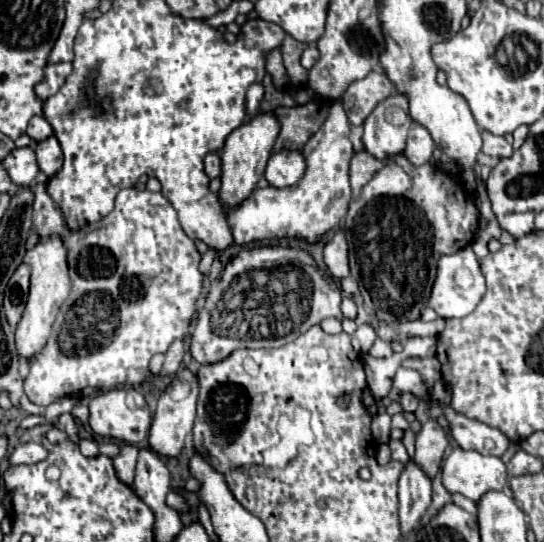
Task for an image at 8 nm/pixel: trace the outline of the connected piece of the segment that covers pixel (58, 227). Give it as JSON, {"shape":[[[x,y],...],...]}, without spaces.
{"shape":[[[36,184],[32,186],[32,192],[36,196],[34,230],[40,238],[60,234],[68,242],[72,292],[58,312],[48,344],[30,358],[30,374],[24,378],[26,396],[34,404],[48,406],[64,396],[82,392],[86,386],[100,390],[140,386],[150,376],[150,358],[158,352],[166,352],[176,338],[188,334],[196,300],[204,286],[204,274],[198,268],[200,252],[196,250],[194,240],[186,236],[178,222],[178,212],[160,192],[124,188],[116,196],[116,206],[106,218],[88,224],[74,234],[66,230],[56,204],[46,194],[46,186]]]}

